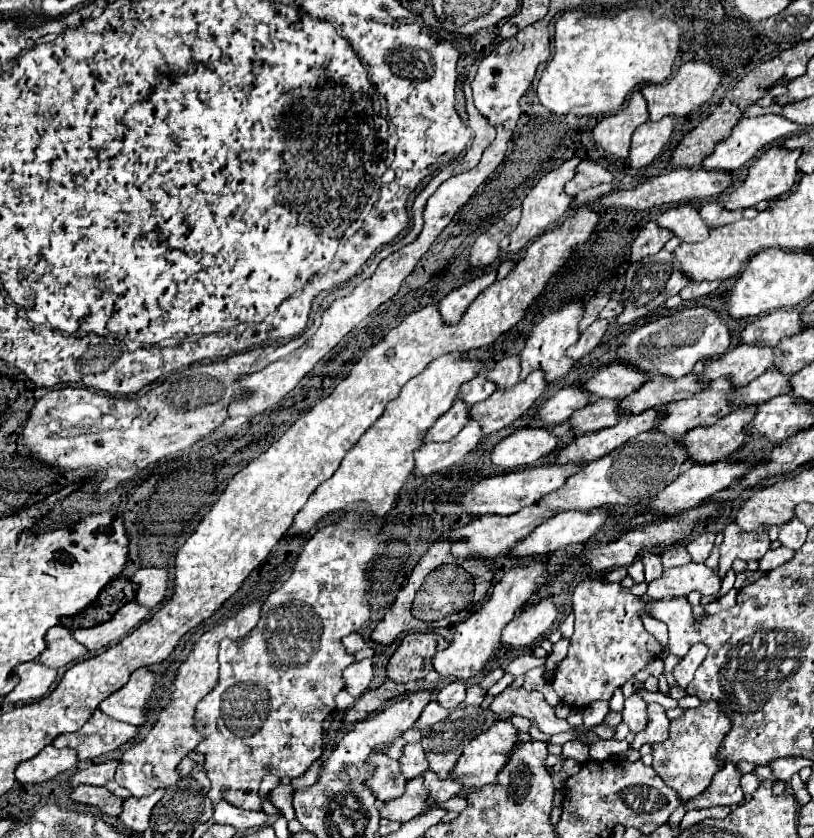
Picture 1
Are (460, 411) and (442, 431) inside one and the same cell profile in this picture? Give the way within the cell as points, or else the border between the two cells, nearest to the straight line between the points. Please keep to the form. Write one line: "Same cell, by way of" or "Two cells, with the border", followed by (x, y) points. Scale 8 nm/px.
Same cell, by way of (457, 423)

